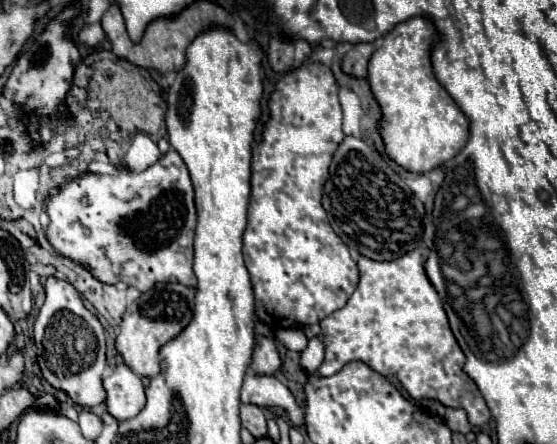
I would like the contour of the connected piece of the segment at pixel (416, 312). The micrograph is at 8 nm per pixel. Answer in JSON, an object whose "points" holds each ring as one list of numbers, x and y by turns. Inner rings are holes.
{"points":[[417,247,393,261,373,261,363,255,359,257,357,261,359,275,361,275,359,287,355,289,355,293,351,295,351,299,343,309,319,321,321,333,323,333,323,345,325,345,325,359,317,373,321,377,331,377,337,371,341,371,347,363,361,361,383,377,397,377,413,401,435,399,445,407,463,409,467,413,471,427,483,427,489,421,491,413,477,385,463,371,465,355,449,329,449,321,443,311,439,295,425,275,427,255,429,255,429,249]]}

